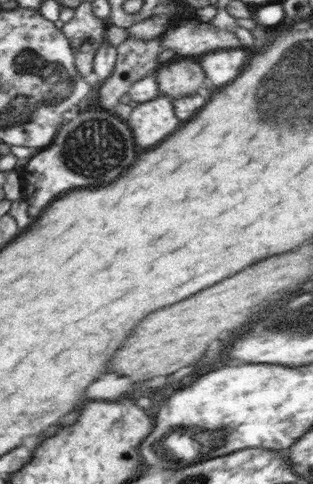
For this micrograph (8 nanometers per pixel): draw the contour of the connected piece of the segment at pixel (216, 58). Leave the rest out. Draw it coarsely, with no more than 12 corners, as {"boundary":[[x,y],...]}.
{"boundary":[[243,50],[198,57],[213,84],[225,86],[247,66]]}

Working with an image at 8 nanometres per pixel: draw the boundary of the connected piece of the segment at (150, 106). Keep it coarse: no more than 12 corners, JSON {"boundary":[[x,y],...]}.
{"boundary":[[162,93],[131,109],[137,146],[155,146],[179,126]]}

